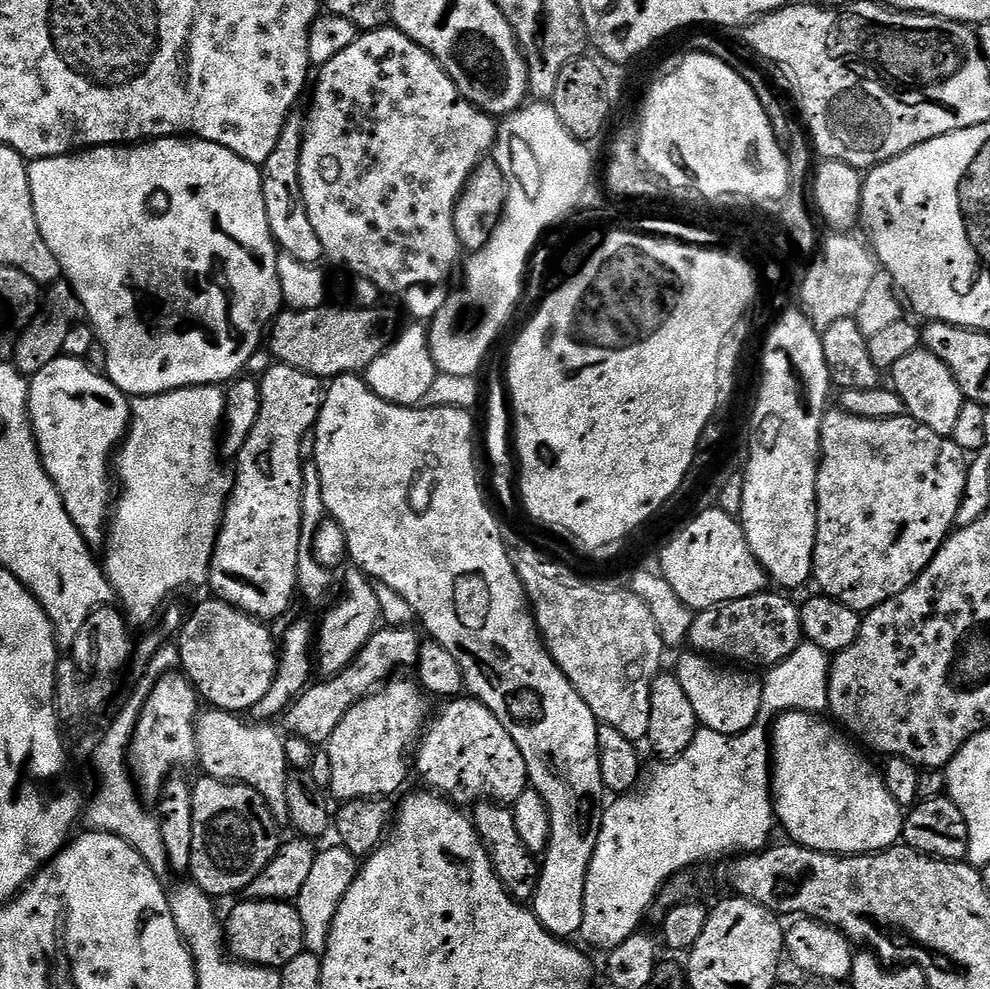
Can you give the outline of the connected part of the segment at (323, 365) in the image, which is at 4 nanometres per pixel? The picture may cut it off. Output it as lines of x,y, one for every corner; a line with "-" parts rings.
384,306
328,307
281,311
272,321
266,336
266,348
271,353
273,361
294,366
306,374
321,378
360,374
387,351
397,335
396,320

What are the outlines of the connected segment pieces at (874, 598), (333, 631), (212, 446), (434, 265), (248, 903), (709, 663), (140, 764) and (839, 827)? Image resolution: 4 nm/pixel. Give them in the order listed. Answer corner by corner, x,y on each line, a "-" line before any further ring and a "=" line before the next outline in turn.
847,410
832,411
825,411
820,431
820,463
816,470
816,545
812,575
814,584
820,587
817,589
823,595
850,606
858,613
866,614
870,609
893,600
902,590
906,590
906,586
910,586
924,573
934,554
938,554
956,524
956,515
966,490
969,465
966,463
966,453
951,438
934,434
934,430
922,426
907,414
889,420
875,420
872,416
857,416
=
354,566
349,569
344,578
347,593
334,608
327,612
316,634
316,666
319,673
321,670
320,674
326,678
348,667
380,624
381,613
376,586
360,569
=
199,384
193,388
179,388
173,392
164,392
160,396
138,396
131,401
132,418
128,435
124,437
114,456
114,472
120,475
118,480
118,495
110,512
110,523
106,528
106,547
104,552
104,572
112,583
118,599
124,603
122,612
129,625
148,624
161,615
162,609
175,592
184,592
187,588
200,588
208,584
208,567
212,564
212,555
216,549
216,539
220,533
220,523
224,520
224,508
232,495
234,476
231,471
224,472
222,457
218,447
218,437
224,423
225,389
214,384
=
395,26
357,35
354,43
346,46
342,54
330,58
330,62
323,64
319,72
320,77
317,80
315,77
314,87
311,89
312,109
306,112
304,121
304,141
300,159
302,198
306,202
306,214
310,214
310,222
314,225
314,234
318,234
318,242
322,242
324,255
329,261
332,259
334,263
349,268
349,273
370,278
370,282
374,282
374,286
378,286
385,297
397,296
404,303
405,310
410,315
417,316
417,321
431,321
445,311
450,293
448,279
456,268
456,259
462,256
458,234
455,233
456,203
459,202
473,172
493,151
498,131
497,121
487,112
473,106
460,93
458,86
454,86
450,74
442,70
439,62
=
241,899
241,904
236,904
229,914
228,920
223,921
226,948
235,959
245,964
255,964
257,968
283,968
290,958
298,958
298,954
305,951
304,935
302,934
302,918
298,918
295,903
282,900
250,900
=
689,651
687,655
677,662
674,675
682,682
682,690
686,690
686,698
690,698
690,706
694,706
694,714
703,727
723,736
736,736
759,721
764,697
764,681
759,675
721,666
699,652
=
183,671
167,672
156,683
150,698
142,706
134,738
128,747
128,769
132,772
141,800
159,801
160,792
168,777
184,770
180,768
187,764
197,763
196,719
201,711
202,697
=
783,712
776,717
770,732
772,803
775,819
779,827
781,824
788,831
789,841
816,852
854,856
865,852
883,852
901,839
905,813
900,804
890,798
890,790
886,790
884,777
877,765
875,768
863,754
835,723
827,724
819,715
811,712

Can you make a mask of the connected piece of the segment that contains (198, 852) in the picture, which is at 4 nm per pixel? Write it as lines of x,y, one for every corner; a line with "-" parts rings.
204,776
192,784
194,802
194,850
191,879
213,898
227,892
243,893
274,858
282,843
281,829
268,804
245,784

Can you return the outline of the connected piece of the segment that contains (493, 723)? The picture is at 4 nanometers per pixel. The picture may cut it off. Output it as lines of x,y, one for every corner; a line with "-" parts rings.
475,698
464,699
449,699
445,703
448,705
437,716
435,713
426,738
419,741
414,756
415,771
417,768
424,780
432,776
437,789
445,788
440,790
453,792
448,794
457,806
471,806
485,798
511,806
530,786
526,758
522,758
522,750
518,750
514,738
506,734
506,726
494,718
486,705

